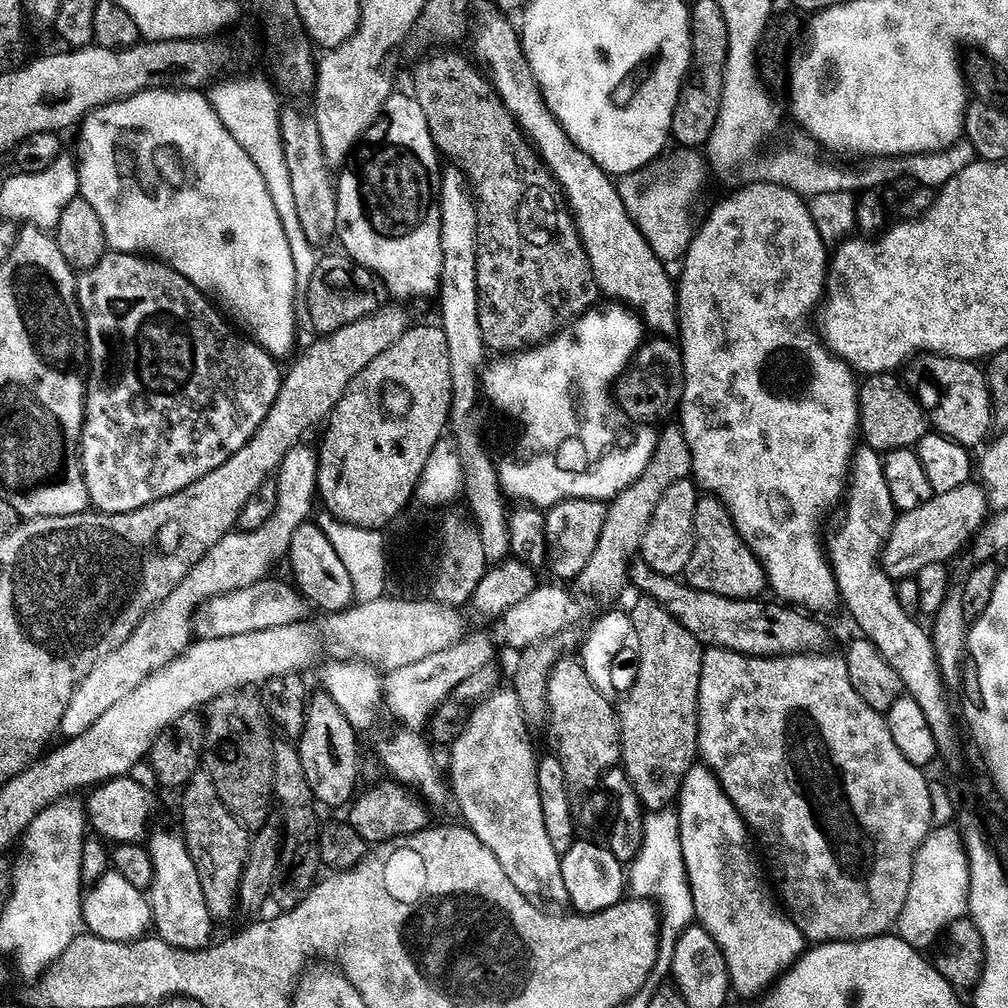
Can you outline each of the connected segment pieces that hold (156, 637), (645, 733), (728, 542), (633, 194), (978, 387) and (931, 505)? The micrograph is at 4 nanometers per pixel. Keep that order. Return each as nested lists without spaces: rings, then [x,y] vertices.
[[[298,444],[283,460],[276,474],[278,498],[272,516],[256,531],[233,530],[214,546],[182,583],[153,613],[153,620],[164,628],[137,625],[130,640],[106,660],[100,660],[75,692],[66,714],[61,733],[76,738],[94,726],[108,712],[124,704],[149,679],[187,651],[194,640],[193,621],[198,609],[213,598],[221,598],[248,589],[269,577],[280,556],[285,557],[296,532],[309,523],[314,508],[314,494],[319,491],[320,454],[308,445]]]
[[[640,598],[637,601],[636,609],[631,609],[630,615],[634,622],[634,630],[638,630],[640,661],[636,664],[636,683],[623,697],[622,705],[624,704],[624,709],[621,707],[618,712],[620,718],[620,754],[622,757],[622,769],[627,774],[629,782],[632,783],[634,790],[640,795],[644,808],[653,814],[663,813],[665,810],[671,809],[679,801],[680,791],[684,788],[686,776],[698,764],[700,750],[700,679],[702,678],[702,662],[704,661],[706,648],[705,645],[698,642],[698,638],[694,638],[694,634],[690,634],[690,630],[686,630],[686,626],[682,626],[682,622],[674,619],[661,604],[647,598]]]
[[[715,498],[701,499],[696,508],[696,549],[688,563],[686,580],[693,588],[730,600],[754,600],[766,592],[766,577],[760,560],[736,533],[728,509]]]
[[[689,151],[685,156],[688,157],[683,157],[679,161],[679,165],[684,167],[684,176],[680,176],[680,180],[676,180],[671,174],[665,174],[654,177],[648,187],[639,184],[639,179],[636,178],[624,178],[618,184],[633,222],[640,229],[654,255],[663,262],[676,259],[679,261],[687,253],[694,235],[692,203],[699,198],[700,191],[704,188],[704,179],[710,176],[705,157],[699,151]]]
[[[921,354],[915,357],[906,368],[909,380],[907,380],[907,383],[911,385],[913,389],[920,388],[920,392],[918,391],[918,399],[920,405],[924,407],[924,411],[929,414],[941,412],[940,421],[938,421],[937,424],[935,421],[934,424],[935,431],[941,436],[958,442],[962,447],[969,450],[976,450],[976,447],[987,438],[988,431],[992,432],[994,428],[992,398],[988,389],[988,377],[985,369],[982,370],[980,367],[981,365],[979,363],[971,360],[955,360],[949,356]]]
[[[973,482],[962,486],[958,490],[950,490],[950,494],[941,496],[933,495],[932,500],[926,502],[913,512],[905,512],[897,519],[892,526],[892,533],[887,544],[884,545],[882,553],[882,567],[884,572],[899,582],[909,578],[914,578],[926,566],[931,564],[948,564],[951,556],[956,556],[960,552],[960,547],[964,543],[971,541],[979,533],[986,523],[984,515],[990,512],[989,495],[979,483]]]

